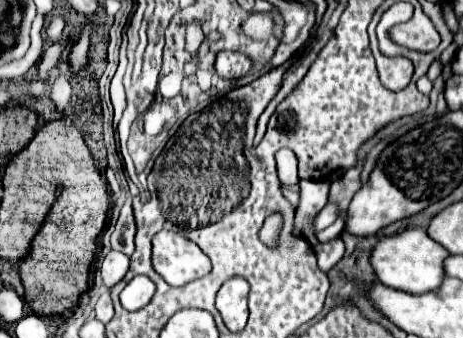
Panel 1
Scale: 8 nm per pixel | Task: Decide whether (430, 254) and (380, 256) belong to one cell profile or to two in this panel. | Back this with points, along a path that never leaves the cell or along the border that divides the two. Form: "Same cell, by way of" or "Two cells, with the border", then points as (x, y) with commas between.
Same cell, by way of (405, 252)

